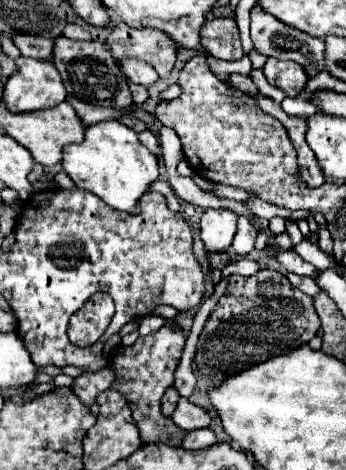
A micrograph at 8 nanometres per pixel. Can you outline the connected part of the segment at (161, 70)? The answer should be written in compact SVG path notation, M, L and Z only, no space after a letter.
M120 22L108 34L114 58L144 58L158 74L170 74L176 62L176 44L156 28L130 28Z

